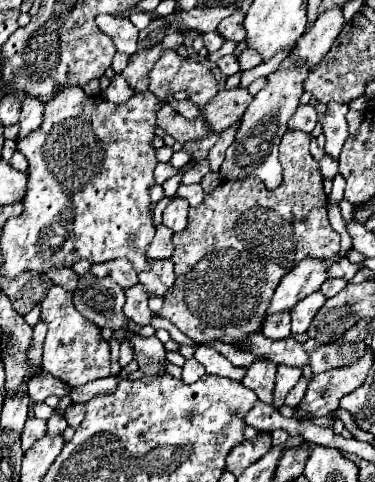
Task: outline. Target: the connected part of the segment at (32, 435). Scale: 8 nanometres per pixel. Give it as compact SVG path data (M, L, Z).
M28 418L26 420L26 428L22 432L22 450L30 450L30 446L34 446L36 440L40 440L46 434L46 422L38 420L38 418Z

